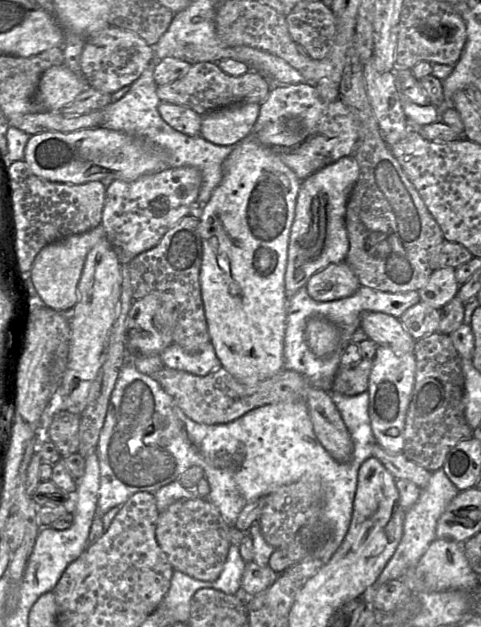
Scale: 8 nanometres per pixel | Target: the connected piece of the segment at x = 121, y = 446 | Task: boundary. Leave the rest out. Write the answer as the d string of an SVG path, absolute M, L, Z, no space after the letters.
M126 362L122 368L120 369L120 372L119 372L119 375L118 375L118 378L116 380L116 383L115 383L115 386L112 390L112 393L111 393L111 396L110 396L110 399L109 399L109 405L108 405L108 408L107 408L107 413L106 413L106 416L105 416L105 420L104 420L104 424L103 424L103 427L100 431L100 435L99 435L99 441L98 441L98 445L97 445L97 455L98 455L98 462L99 462L99 468L100 468L100 486L99 486L99 492L98 492L98 502L97 502L97 514L100 515L100 517L102 517L105 513L107 513L111 508L115 507L115 506L122 506L133 494L137 493L137 492L142 492L142 491L145 491L145 492L151 492L154 494L155 496L155 499L156 499L156 505L157 505L157 510L159 513L165 511L171 504L173 504L174 502L178 501L178 500L181 500L181 499L195 499L195 498L200 498L198 493L197 493L197 489L187 489L185 487L183 487L181 485L181 483L177 480L178 477L180 476L180 474L182 474L186 469L188 469L189 467L191 466L199 466L201 467L203 470L204 470L204 473L205 473L205 479L207 480L207 482L209 483L209 486L210 486L210 492L209 492L209 495L207 498L201 498L201 499L207 499L209 502L211 502L220 512L220 514L222 515L224 521L228 524L228 525L234 525L236 520L237 520L237 517L240 513L240 511L243 509L243 507L245 505L247 505L248 503L254 501L255 499L259 499L259 498L264 498L265 496L267 496L268 494L270 493L273 493L275 491L277 491L279 488L283 487L283 486L286 486L286 485L289 485L291 483L294 483L296 482L297 480L299 480L302 476L304 476L305 474L311 474L311 475L315 475L317 476L321 483L322 483L322 486L324 488L324 491L325 491L325 495L326 495L326 499L325 499L325 505L324 505L324 508L322 510L322 513L320 516L325 516L325 519L327 520L327 522L330 522L330 525L332 526L332 530L333 530L333 536L331 538L331 543L330 543L330 547L328 549L326 549L326 551L324 552L324 554L322 555L321 557L321 560L323 562L323 565L326 564L330 558L332 557L332 555L335 553L335 551L339 548L339 546L341 545L348 529L349 529L349 526L350 526L350 523L351 523L351 518L352 518L352 512L353 512L353 502L354 502L354 497L355 497L355 493L356 493L356 488L357 488L357 477L358 477L358 471L359 471L359 468L361 466L361 464L368 458L372 457L372 451L373 451L373 447L376 443L375 441L375 438L374 438L374 435L373 435L373 432L372 432L372 429L371 429L371 425L370 425L370 418L369 418L369 414L368 414L368 405L369 405L369 393L367 391L365 392L362 392L360 394L357 394L357 395L354 395L354 396L346 396L346 395L343 395L343 394L340 394L340 393L330 393L331 395L331 398L332 398L332 401L333 403L335 404L337 410L339 411L340 413L340 416L350 434L350 437L352 439L352 442L353 442L353 454L352 454L352 459L347 462L347 463L339 463L337 462L336 460L334 460L330 455L329 453L325 450L325 448L322 446L322 444L319 442L319 440L317 439L314 431L313 431L313 425L309 419L309 414L308 414L308 409L307 409L307 405L306 405L306 402L305 402L305 399L298 399L298 400L292 400L292 401L284 401L284 402L278 402L278 403L272 403L272 404L266 404L266 405L262 405L262 406L259 406L259 407L256 407L250 411L248 411L247 413L245 413L244 415L242 415L241 417L231 421L231 422L227 422L227 423L223 423L223 424L204 424L204 423L198 423L198 422L195 422L193 421L191 418L189 418L183 411L182 409L177 405L176 401L173 399L172 396L170 396L162 387L161 385L152 377L152 376L149 376L149 375L146 375L146 374L143 374L141 372L139 372L137 370L137 368L130 362Z

